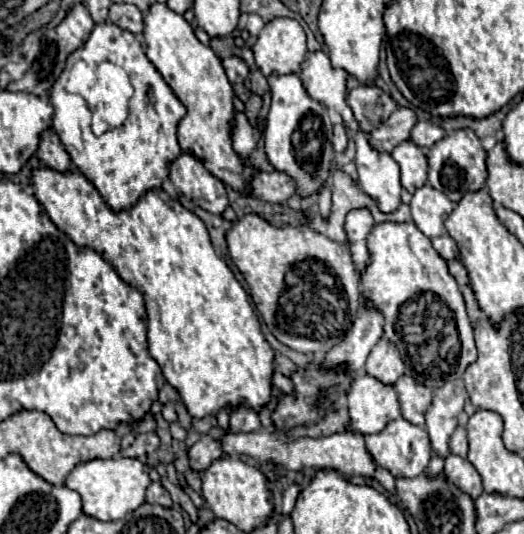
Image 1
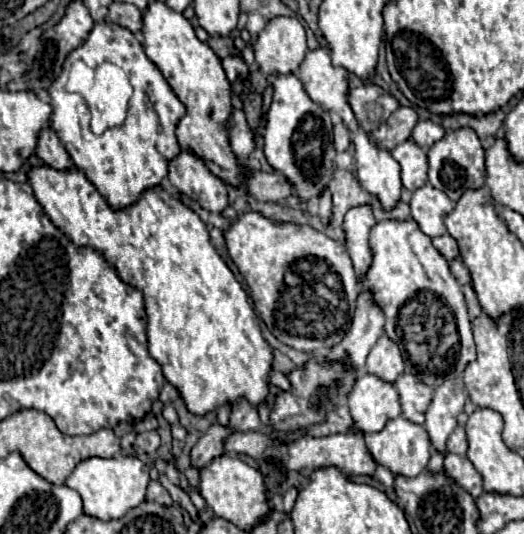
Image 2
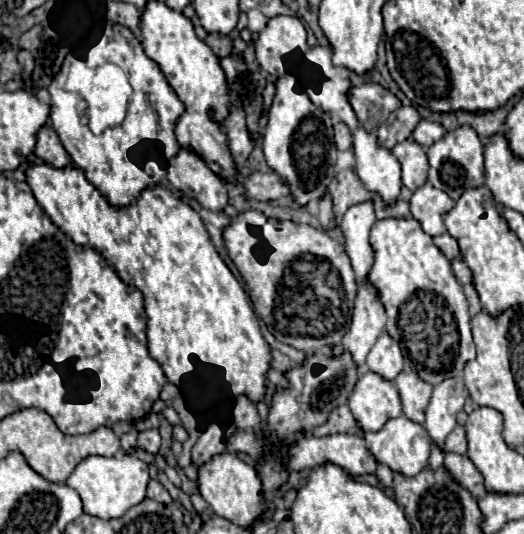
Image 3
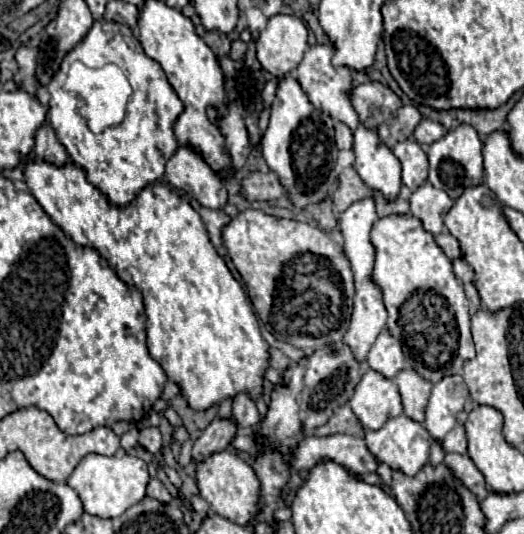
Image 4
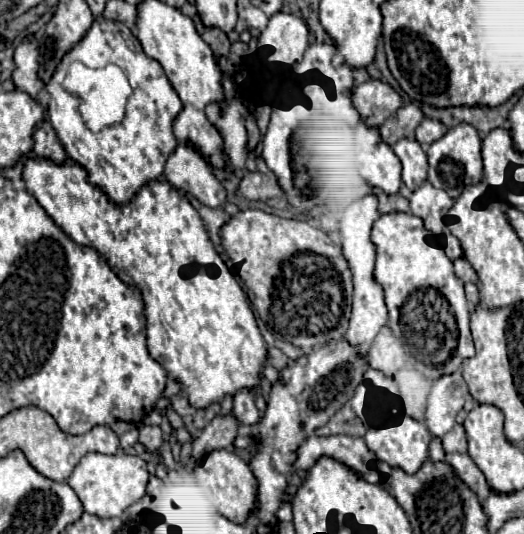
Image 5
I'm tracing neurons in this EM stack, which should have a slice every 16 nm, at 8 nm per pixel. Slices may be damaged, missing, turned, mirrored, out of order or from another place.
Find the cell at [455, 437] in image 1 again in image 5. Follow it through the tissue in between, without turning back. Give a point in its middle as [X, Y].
[456, 442]

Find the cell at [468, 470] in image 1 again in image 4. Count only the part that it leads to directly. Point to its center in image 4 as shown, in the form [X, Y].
[464, 467]

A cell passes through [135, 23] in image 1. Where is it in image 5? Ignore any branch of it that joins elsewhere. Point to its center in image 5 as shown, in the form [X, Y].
[118, 10]

